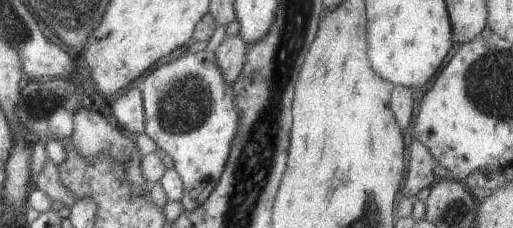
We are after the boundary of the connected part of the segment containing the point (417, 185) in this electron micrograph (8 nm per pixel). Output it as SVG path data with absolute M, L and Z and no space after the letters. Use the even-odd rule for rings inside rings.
M413 140L413 144L409 146L409 168L406 168L407 176L401 194L416 198L423 188L431 188L438 181L434 170L436 166L429 150L419 140Z

